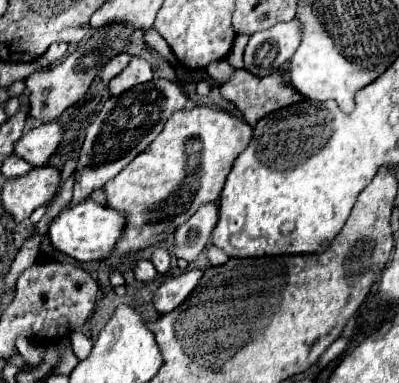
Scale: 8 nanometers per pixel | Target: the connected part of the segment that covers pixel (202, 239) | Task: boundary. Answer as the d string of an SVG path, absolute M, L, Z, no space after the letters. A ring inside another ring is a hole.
M214 203L202 205L186 223L176 229L174 253L186 261L194 261L208 243L212 229L218 221L218 209Z

